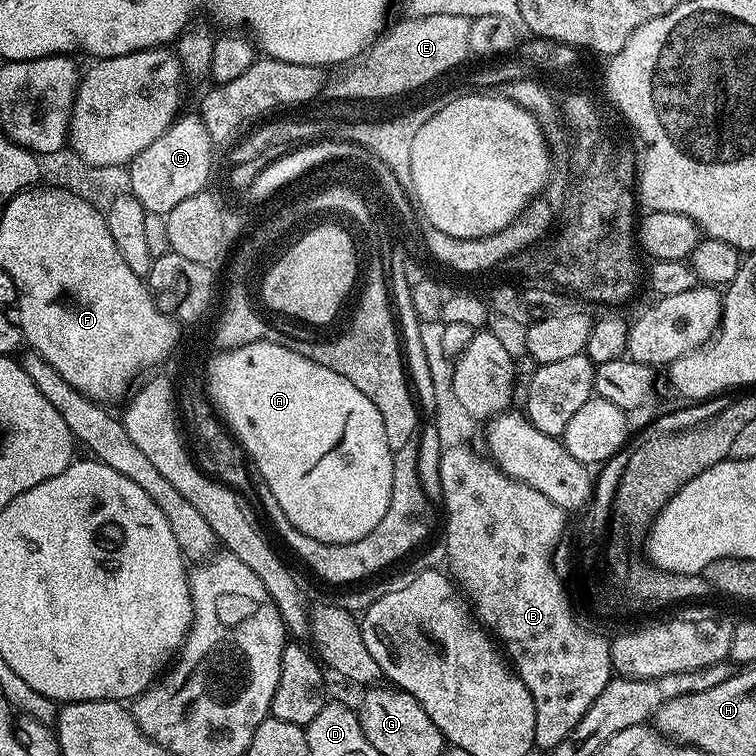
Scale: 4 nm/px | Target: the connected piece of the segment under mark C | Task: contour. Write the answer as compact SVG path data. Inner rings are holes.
M181 115L165 130L162 138L154 138L154 142L150 142L150 146L146 146L146 150L142 150L142 154L138 154L131 164L127 165L131 196L142 202L145 212L164 216L174 210L178 202L186 202L186 198L209 187L212 151L212 139L210 134L206 134L206 126L199 115Z

